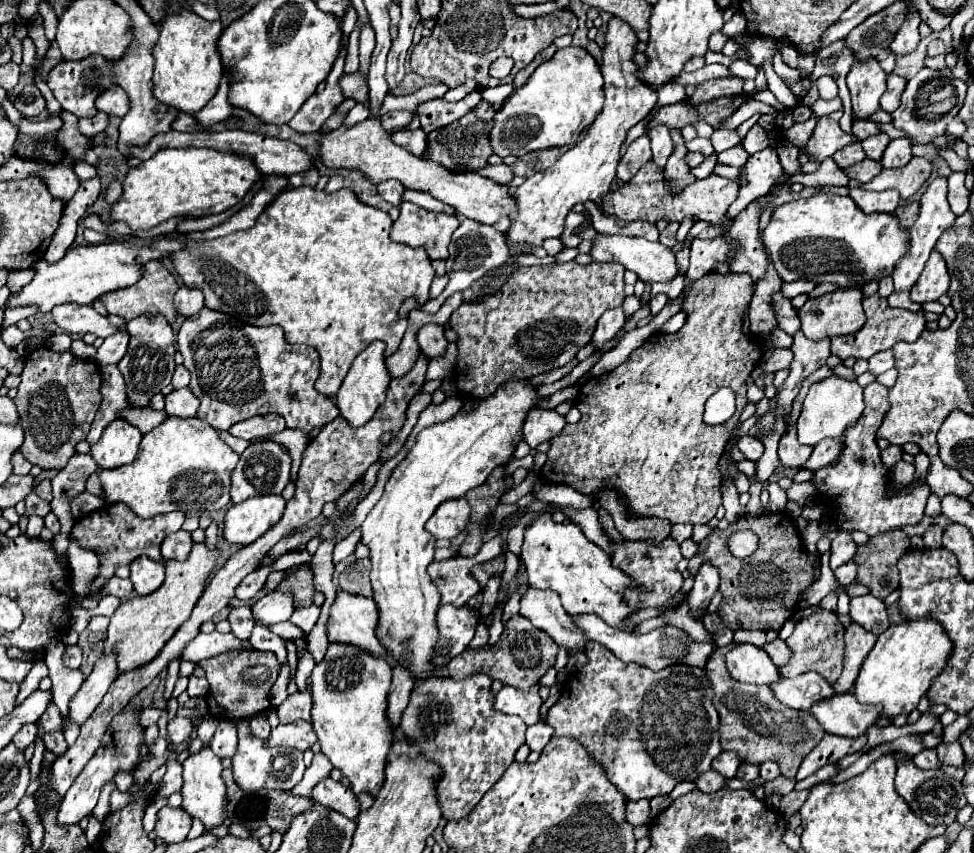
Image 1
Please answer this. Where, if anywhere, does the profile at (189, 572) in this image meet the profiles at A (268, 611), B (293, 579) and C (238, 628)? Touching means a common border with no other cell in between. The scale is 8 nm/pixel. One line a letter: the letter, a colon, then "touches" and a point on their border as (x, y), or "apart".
A: apart
B: apart
C: apart

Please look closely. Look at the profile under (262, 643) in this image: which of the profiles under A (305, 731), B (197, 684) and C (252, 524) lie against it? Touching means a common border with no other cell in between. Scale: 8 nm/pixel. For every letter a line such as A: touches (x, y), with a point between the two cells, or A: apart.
A: apart
B: apart
C: apart

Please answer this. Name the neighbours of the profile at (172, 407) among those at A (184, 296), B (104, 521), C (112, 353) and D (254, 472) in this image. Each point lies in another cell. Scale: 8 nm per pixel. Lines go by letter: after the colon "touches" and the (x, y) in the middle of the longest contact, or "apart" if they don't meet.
A: apart
B: apart
C: apart
D: apart

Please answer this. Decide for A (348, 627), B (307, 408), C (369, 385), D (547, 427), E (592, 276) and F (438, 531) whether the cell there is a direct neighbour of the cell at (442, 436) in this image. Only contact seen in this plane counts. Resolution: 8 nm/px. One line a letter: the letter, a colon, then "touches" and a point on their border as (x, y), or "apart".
A: touches (375, 632)
B: apart
C: apart
D: touches (524, 421)
E: touches (501, 384)
F: touches (433, 513)

